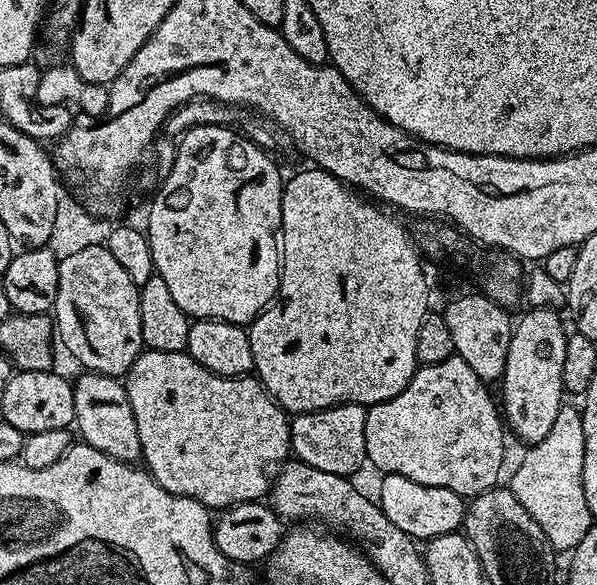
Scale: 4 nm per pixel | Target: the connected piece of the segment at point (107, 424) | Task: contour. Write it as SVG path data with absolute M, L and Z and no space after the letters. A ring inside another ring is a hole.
M88 370L72 381L75 398L75 432L84 443L116 460L137 462L141 460L139 430L135 426L135 414L129 405L124 383L116 376L104 376Z

